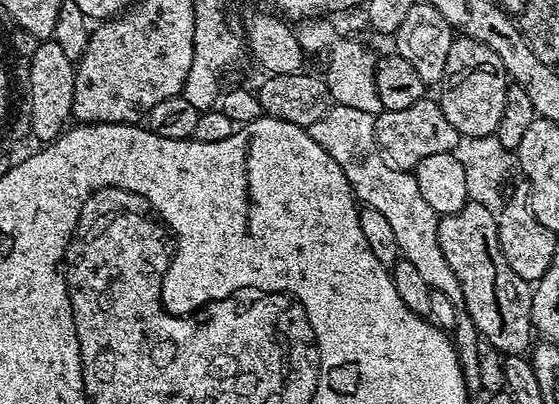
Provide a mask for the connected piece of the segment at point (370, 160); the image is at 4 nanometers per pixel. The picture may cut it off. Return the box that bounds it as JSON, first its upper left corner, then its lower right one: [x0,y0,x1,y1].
[307,104,462,304]

